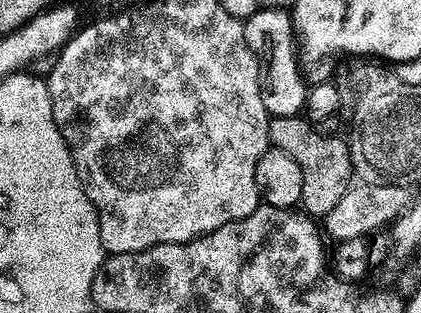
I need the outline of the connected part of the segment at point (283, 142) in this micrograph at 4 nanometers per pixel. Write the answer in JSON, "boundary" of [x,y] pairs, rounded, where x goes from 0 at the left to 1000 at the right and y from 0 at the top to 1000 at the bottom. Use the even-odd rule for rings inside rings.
{"boundary":[[[639,374],[637,460],[644,473],[679,482],[698,521],[717,543],[717,623],[713,655],[720,677],[760,700],[779,681],[786,658],[803,649],[819,617],[836,553],[834,502],[838,479],[808,438],[767,438],[762,415],[743,399],[729,374]]]}

